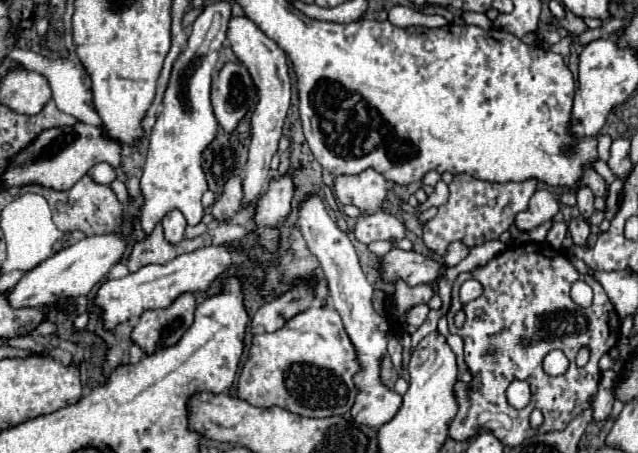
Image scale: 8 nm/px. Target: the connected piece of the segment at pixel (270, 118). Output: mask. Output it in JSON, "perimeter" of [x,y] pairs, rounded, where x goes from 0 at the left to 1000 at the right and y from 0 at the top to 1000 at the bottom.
{"perimeter":[[[365,38],[359,46],[359,68],[356,82],[362,91],[362,108],[371,121],[371,130],[387,148],[403,201],[406,201],[406,223],[393,258],[393,320],[390,320],[390,355],[384,369],[384,391],[381,391],[381,426],[384,444],[400,444],[422,404],[425,391],[425,347],[434,338],[434,316],[444,298],[444,276],[447,258],[456,232],[456,170],[453,170],[453,139],[450,139],[450,117],[428,91],[422,86],[393,42],[387,38]]]}

